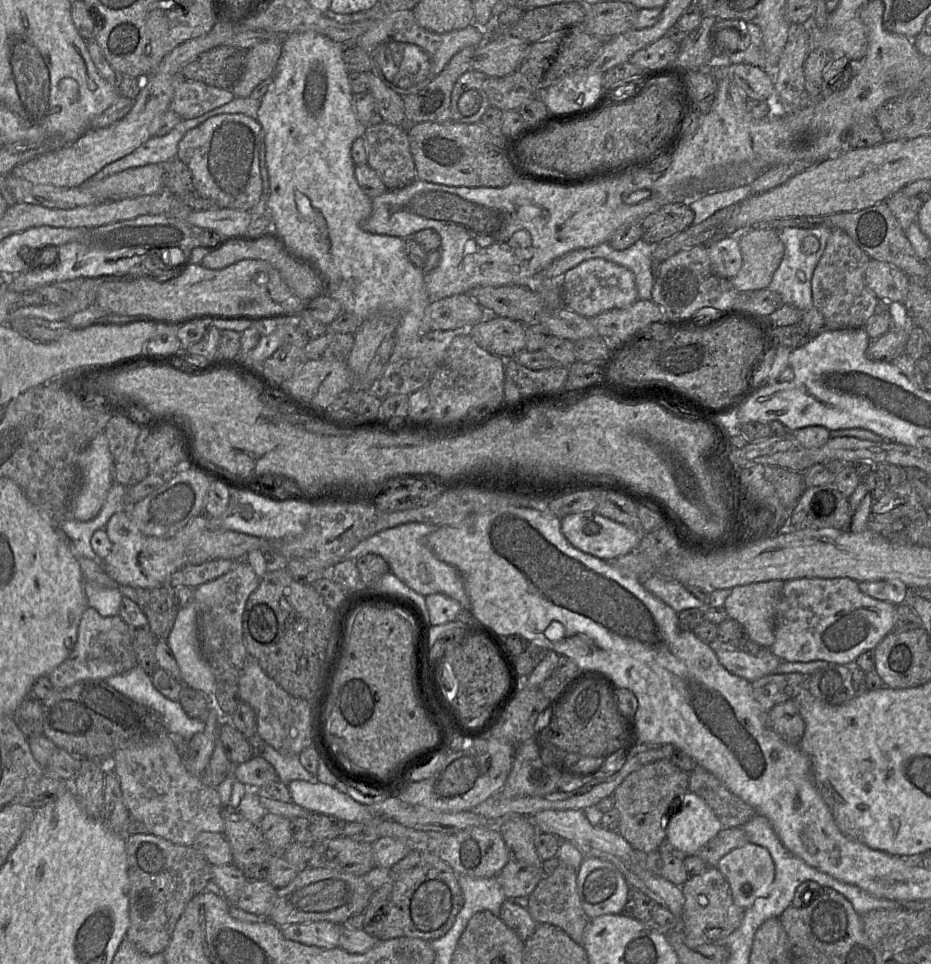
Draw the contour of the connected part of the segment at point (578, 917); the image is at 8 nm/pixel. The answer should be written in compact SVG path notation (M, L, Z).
M560 862L555 871L544 876L528 896L527 910L537 924L550 924L563 930L574 942L582 945L588 917L582 909L577 889L577 871Z

